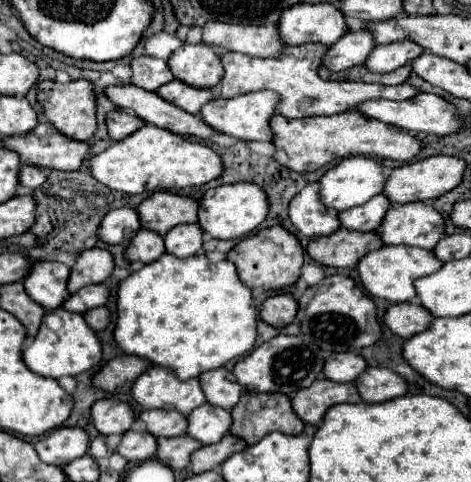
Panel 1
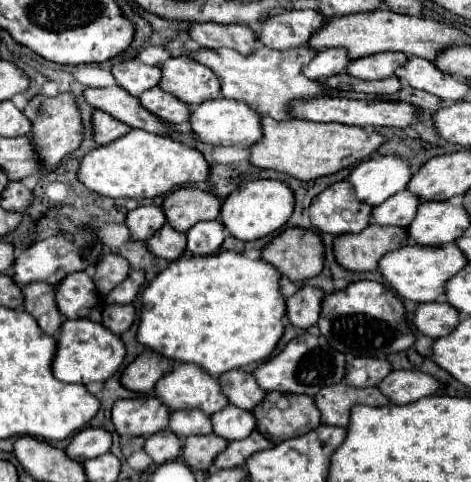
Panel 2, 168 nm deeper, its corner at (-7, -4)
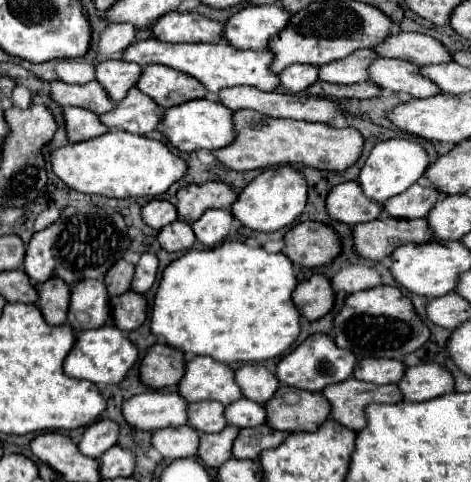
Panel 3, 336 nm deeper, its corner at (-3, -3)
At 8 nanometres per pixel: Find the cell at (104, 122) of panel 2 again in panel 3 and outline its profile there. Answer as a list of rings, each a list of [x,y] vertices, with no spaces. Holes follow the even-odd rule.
[[[62,108],[62,116],[64,116],[66,134],[70,142],[90,140],[90,138],[102,136],[104,132],[108,132],[108,128],[100,124],[98,116],[84,108]]]

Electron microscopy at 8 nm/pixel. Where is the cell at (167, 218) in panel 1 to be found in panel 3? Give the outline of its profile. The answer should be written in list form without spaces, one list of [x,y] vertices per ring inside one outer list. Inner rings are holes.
[[[226,182],[190,184],[178,190],[176,208],[180,218],[200,218],[208,208],[230,208],[236,192]]]

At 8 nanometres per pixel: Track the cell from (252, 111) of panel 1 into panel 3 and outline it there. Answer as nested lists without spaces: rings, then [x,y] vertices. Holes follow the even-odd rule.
[[[202,98],[184,102],[176,108],[164,110],[162,114],[162,132],[170,140],[174,148],[180,152],[196,152],[196,150],[218,150],[228,146],[234,140],[234,126],[232,126],[232,110],[228,112],[226,106],[218,104],[216,100]]]

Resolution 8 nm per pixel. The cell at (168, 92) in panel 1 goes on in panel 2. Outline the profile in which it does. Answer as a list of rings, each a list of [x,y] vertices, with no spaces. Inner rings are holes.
[[[154,87],[148,89],[146,93],[140,95],[140,103],[152,111],[154,115],[158,115],[160,119],[172,123],[172,125],[184,125],[190,119],[192,109],[188,105],[184,105],[184,101],[180,101],[178,97],[172,97],[170,93],[164,93],[164,89]]]

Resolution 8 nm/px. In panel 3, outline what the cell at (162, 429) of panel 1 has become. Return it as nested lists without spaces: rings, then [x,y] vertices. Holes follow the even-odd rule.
[[[216,400],[194,402],[188,408],[188,424],[192,428],[226,428],[224,420],[224,404]]]

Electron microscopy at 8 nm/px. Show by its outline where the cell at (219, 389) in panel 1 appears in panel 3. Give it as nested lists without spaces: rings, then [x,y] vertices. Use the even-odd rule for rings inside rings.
[[[246,364],[246,366],[238,368],[236,382],[242,388],[242,394],[246,398],[260,402],[260,404],[266,404],[280,386],[276,374],[272,374],[262,364]]]

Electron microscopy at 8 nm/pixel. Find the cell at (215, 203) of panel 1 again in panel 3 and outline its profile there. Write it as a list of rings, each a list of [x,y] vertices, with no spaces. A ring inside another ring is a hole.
[[[274,166],[256,176],[232,204],[232,214],[244,226],[260,232],[274,232],[284,226],[290,226],[304,210],[308,190],[306,190],[304,172],[294,166]]]

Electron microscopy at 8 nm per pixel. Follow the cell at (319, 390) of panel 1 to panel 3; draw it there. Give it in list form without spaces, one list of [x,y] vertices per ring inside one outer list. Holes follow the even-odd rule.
[[[348,378],[344,382],[332,384],[322,390],[322,394],[328,398],[332,404],[332,418],[344,424],[350,430],[360,432],[366,428],[366,406],[372,402],[380,404],[396,404],[404,400],[404,394],[396,384],[386,384],[386,386],[376,386],[364,380]]]

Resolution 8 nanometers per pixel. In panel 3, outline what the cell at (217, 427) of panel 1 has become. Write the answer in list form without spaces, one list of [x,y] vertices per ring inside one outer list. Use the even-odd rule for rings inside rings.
[[[240,398],[234,404],[230,404],[224,414],[226,414],[228,424],[234,424],[238,428],[260,426],[260,424],[266,422],[266,408],[264,408],[264,404],[252,402],[248,398]]]

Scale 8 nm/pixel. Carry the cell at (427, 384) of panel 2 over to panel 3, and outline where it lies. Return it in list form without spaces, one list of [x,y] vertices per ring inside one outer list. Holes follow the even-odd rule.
[[[418,364],[406,370],[398,382],[404,398],[410,402],[424,402],[454,390],[454,376],[438,364]]]

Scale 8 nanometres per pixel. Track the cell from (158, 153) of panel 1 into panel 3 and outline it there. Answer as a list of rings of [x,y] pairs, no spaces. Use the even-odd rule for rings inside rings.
[[[108,130],[100,138],[66,144],[50,152],[52,172],[72,190],[108,198],[157,197],[164,194],[186,172],[186,162],[154,138]]]

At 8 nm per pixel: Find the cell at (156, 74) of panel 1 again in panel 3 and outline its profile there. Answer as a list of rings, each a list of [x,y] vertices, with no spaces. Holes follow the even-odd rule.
[[[104,60],[96,64],[96,80],[108,92],[112,102],[120,102],[140,78],[142,68],[124,60]]]

